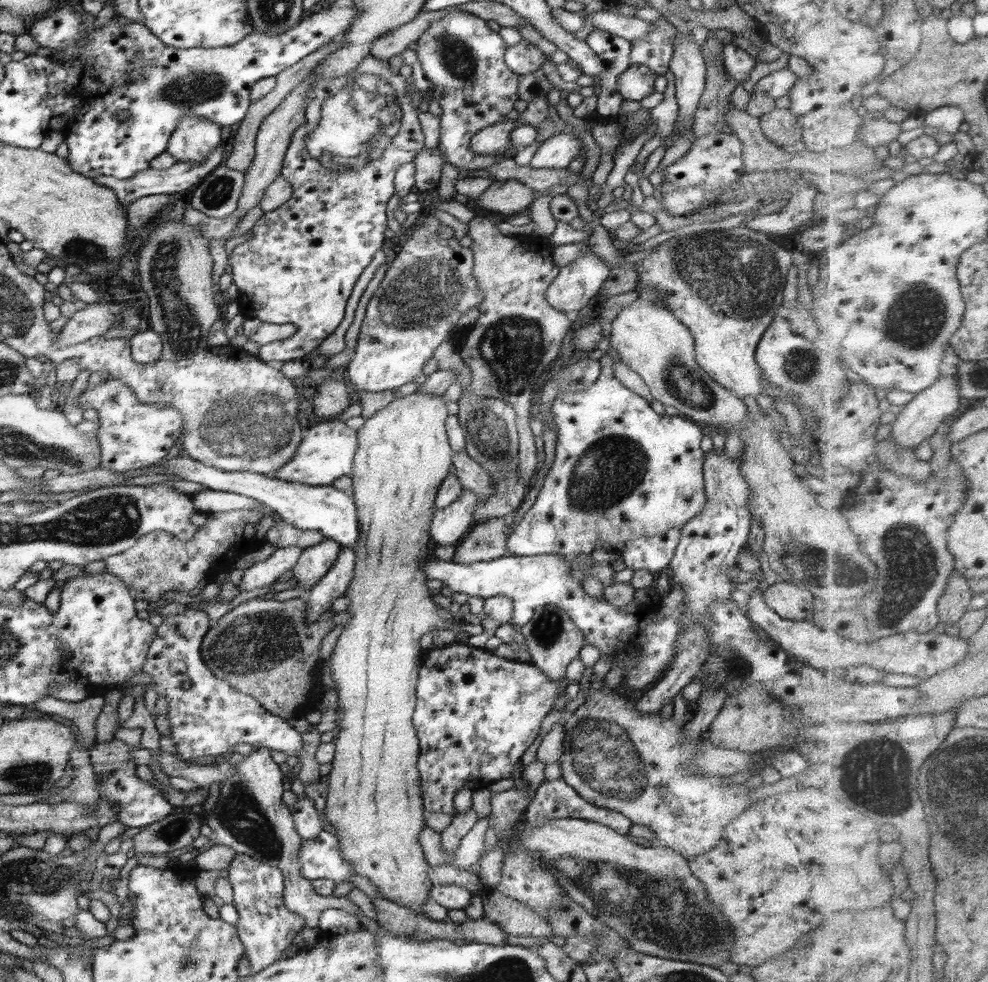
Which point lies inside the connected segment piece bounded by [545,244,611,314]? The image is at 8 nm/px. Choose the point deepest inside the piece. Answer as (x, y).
(578, 281)

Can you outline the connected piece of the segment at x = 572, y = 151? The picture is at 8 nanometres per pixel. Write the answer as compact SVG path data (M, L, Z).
M568 132L556 134L541 144L529 166L533 168L552 168L564 170L580 155L580 144Z

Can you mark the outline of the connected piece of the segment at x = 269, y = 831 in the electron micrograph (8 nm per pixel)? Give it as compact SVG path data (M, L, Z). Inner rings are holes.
M254 746L250 756L236 765L232 778L221 783L215 808L203 819L213 830L210 837L216 845L232 847L237 854L248 854L252 858L280 868L285 878L283 900L286 907L301 916L305 927L319 927L319 916L327 908L338 908L358 917L360 908L352 900L342 896L320 896L313 889L312 881L301 871L299 861L303 838L296 832L291 807L284 804L283 773L285 767L272 760L268 746Z

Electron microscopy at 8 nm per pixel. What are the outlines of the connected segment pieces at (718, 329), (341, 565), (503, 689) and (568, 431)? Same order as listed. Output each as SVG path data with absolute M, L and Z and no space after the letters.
M747 229L710 230L670 238L653 248L649 257L636 262L638 273L638 299L655 302L669 308L683 322L695 340L695 359L720 386L731 390L740 400L746 396L763 394L769 387L763 378L763 370L756 362L755 350L764 331L770 326L782 305L787 277L793 273L790 250L778 246L776 250L762 242L770 238L766 233Z
M341 547L333 567L308 592L309 604L304 612L304 622L314 624L325 610L331 610L332 603L347 592L355 573L355 550Z
M455 642L450 646L437 648L433 646L431 649L425 650L422 655L421 667L418 672L418 682L416 684L416 705L412 717L413 725L415 726L417 737L420 745L420 755L417 761L417 770L420 772L421 778L421 795L423 798L423 805L426 811L441 812L456 816L456 809L453 805L453 797L457 790L461 788L469 788L472 791L480 790L482 788L489 788L489 785L496 780L502 778L512 778L512 773L515 770L517 763L522 763L522 757L526 750L540 734L540 722L544 720L545 716L556 705L560 693L565 691L569 680L564 678L560 682L552 682L544 676L544 672L540 668L531 665L530 663L522 663L518 660L503 660L498 658L496 654L488 651L485 648L473 648L470 645L465 645L462 642Z
M603 355L599 362L599 377L590 387L562 393L551 406L557 427L554 461L544 476L534 504L514 532L507 535L508 555L562 554L571 558L580 552L588 554L610 547L616 542L629 542L641 536L648 538L671 528L681 528L705 509L705 452L700 449L704 437L702 428L687 417L657 414L646 399L614 377L612 366L615 362L610 355Z

